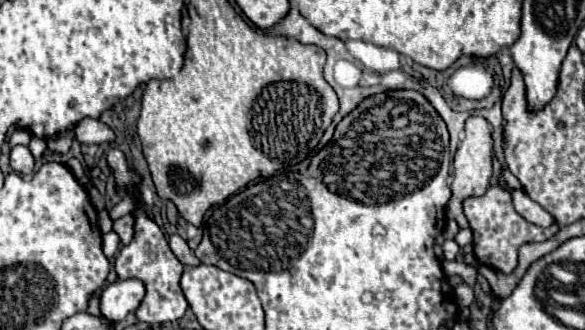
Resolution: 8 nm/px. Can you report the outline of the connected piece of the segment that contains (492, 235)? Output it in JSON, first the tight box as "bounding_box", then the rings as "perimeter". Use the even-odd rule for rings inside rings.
{"bounding_box":[463,185,559,275],"perimeter":[[[493,185],[487,189],[481,197],[469,197],[463,201],[465,217],[471,223],[473,231],[473,253],[481,265],[493,267],[505,275],[509,275],[517,267],[517,251],[523,243],[531,241],[547,241],[551,235],[559,231],[559,225],[553,223],[551,227],[537,227],[529,221],[525,221],[511,203],[511,193],[499,185]]]}

